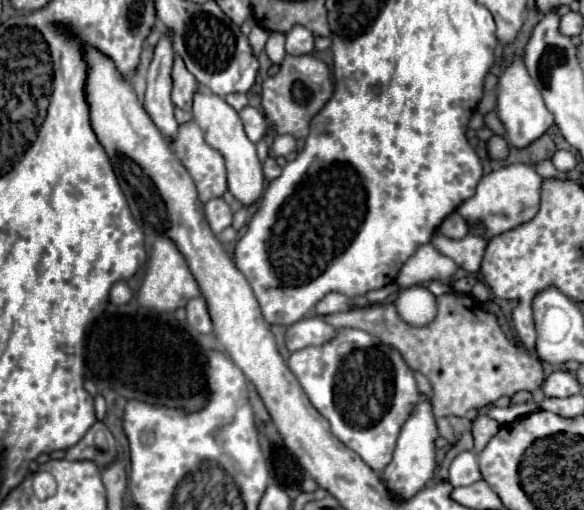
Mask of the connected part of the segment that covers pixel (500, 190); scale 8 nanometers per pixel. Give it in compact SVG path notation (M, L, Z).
M513 163L485 175L477 185L477 193L471 199L467 199L457 211L469 225L483 223L485 225L483 237L489 241L491 237L515 229L517 225L527 223L537 215L541 203L541 185L543 177L531 165Z

